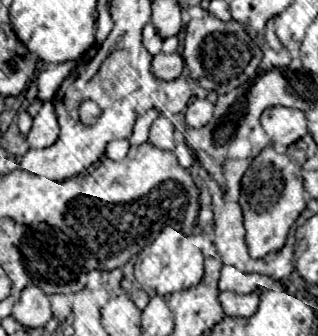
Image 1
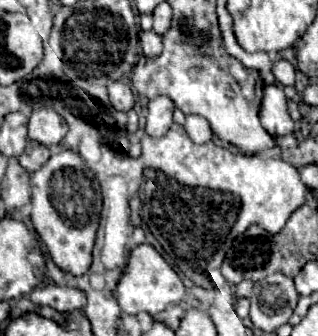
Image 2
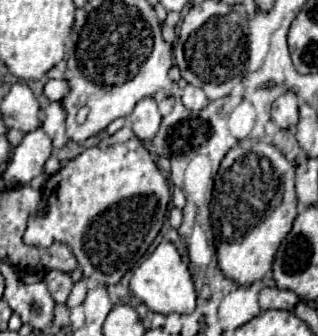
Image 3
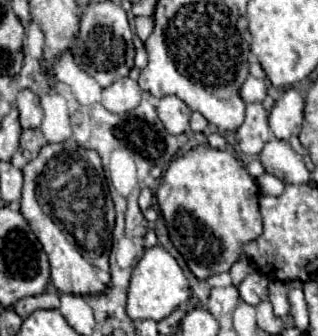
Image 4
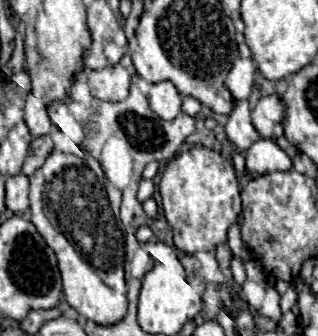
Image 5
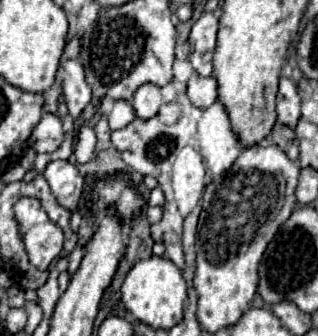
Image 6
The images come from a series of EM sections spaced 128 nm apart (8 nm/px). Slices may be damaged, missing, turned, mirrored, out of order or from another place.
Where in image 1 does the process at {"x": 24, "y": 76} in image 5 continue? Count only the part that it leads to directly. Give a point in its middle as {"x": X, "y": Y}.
{"x": 283, "y": 126}

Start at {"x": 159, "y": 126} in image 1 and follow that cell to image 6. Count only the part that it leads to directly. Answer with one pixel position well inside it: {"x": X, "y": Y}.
{"x": 146, "y": 100}

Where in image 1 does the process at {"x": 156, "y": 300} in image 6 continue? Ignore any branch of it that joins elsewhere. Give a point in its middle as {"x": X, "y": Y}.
{"x": 173, "y": 263}

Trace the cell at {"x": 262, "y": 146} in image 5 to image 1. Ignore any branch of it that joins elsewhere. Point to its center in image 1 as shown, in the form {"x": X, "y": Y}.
{"x": 44, "y": 128}

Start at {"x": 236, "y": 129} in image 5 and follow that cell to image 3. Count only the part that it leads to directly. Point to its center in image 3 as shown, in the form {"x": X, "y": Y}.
{"x": 54, "y": 124}

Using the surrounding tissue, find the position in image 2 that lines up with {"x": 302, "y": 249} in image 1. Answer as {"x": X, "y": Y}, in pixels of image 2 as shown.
{"x": 32, "y": 254}

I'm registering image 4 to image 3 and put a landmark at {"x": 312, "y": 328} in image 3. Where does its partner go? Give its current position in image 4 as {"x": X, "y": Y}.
{"x": 5, "y": 328}

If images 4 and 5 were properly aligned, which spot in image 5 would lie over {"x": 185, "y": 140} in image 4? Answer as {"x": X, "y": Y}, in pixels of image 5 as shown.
{"x": 177, "y": 131}

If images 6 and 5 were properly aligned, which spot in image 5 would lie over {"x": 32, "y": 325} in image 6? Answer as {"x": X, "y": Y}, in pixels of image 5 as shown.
{"x": 277, "y": 316}

